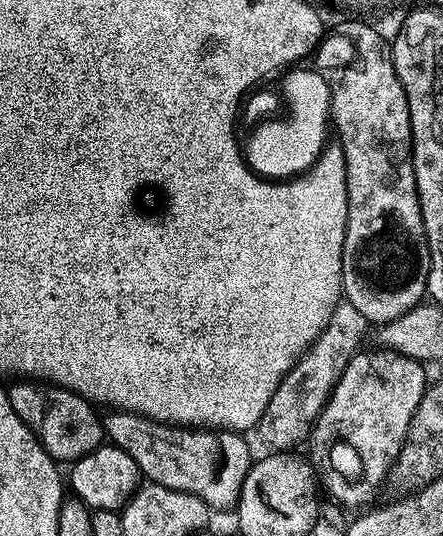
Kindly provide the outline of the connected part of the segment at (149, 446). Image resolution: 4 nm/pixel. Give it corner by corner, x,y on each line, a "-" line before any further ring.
129,413
107,414
104,431
113,446
124,449
136,461
149,482
200,497
215,512
237,508
252,462
250,447
239,432
187,429

